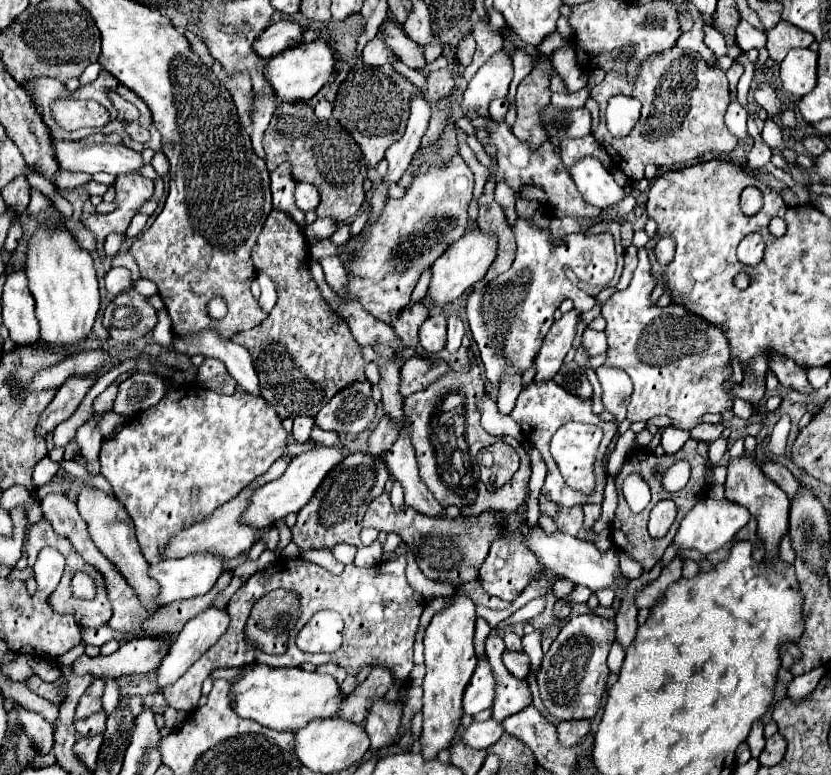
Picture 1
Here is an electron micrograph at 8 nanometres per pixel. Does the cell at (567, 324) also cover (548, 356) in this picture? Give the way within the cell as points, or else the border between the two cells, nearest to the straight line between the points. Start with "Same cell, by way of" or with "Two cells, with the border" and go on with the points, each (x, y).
Same cell, by way of (554, 349)

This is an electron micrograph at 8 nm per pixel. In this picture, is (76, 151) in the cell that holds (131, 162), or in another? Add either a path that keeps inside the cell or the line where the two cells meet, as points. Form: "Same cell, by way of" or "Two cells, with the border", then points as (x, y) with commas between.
Same cell, by way of (104, 159)

